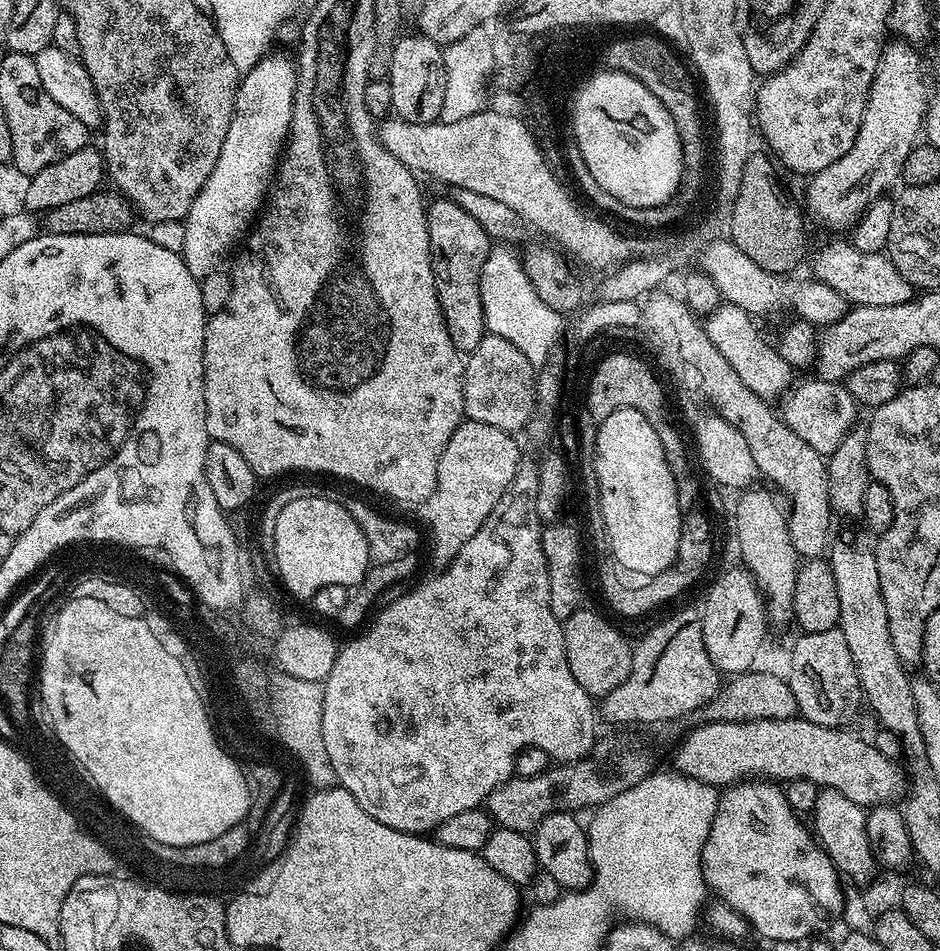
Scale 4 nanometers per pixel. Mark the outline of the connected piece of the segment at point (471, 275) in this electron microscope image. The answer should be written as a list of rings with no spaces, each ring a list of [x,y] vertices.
[[[429,203],[426,211],[434,286],[438,294],[438,302],[442,306],[442,318],[450,334],[450,342],[454,342],[454,346],[460,353],[471,354],[486,334],[480,279],[482,266],[486,266],[486,258],[494,244],[483,226],[456,203]]]

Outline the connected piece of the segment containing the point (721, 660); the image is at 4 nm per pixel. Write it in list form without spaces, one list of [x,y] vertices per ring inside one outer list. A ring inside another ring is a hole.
[[[743,566],[724,572],[708,588],[704,596],[702,618],[702,642],[710,662],[722,674],[747,672],[760,656],[760,647],[764,644],[764,627],[770,624],[768,609],[763,595],[756,587],[756,578]]]

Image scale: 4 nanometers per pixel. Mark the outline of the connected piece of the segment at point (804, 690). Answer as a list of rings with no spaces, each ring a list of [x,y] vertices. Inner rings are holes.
[[[837,626],[821,632],[797,635],[792,644],[792,657],[788,660],[786,679],[796,699],[796,707],[803,719],[827,728],[844,728],[860,712],[864,691],[860,688],[858,670],[854,658],[850,658],[850,646],[846,646],[846,634]]]

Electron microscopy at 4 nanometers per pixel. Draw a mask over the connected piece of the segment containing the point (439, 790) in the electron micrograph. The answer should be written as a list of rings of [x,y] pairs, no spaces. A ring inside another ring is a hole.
[[[521,459],[518,470],[514,474],[514,482],[510,482],[510,486],[506,486],[506,494],[502,494],[502,498],[498,498],[498,506],[494,506],[494,510],[490,510],[490,514],[486,518],[486,522],[482,522],[482,526],[478,530],[478,534],[474,534],[474,538],[470,538],[470,542],[466,542],[466,546],[462,546],[460,553],[447,566],[429,580],[421,582],[417,588],[412,588],[408,593],[400,594],[392,603],[385,603],[384,609],[376,616],[376,621],[361,634],[357,640],[352,640],[348,645],[341,647],[336,654],[334,662],[334,670],[330,670],[330,674],[322,681],[324,689],[324,701],[322,702],[322,743],[326,746],[326,755],[330,758],[330,766],[334,766],[334,774],[338,781],[339,787],[344,788],[350,794],[354,794],[354,798],[358,802],[358,806],[362,806],[362,810],[366,810],[366,814],[370,814],[370,818],[378,818],[378,822],[382,822],[382,826],[390,826],[399,832],[410,832],[413,834],[428,834],[435,830],[442,822],[446,822],[446,818],[454,818],[454,814],[462,814],[462,810],[470,810],[471,808],[479,808],[488,799],[488,795],[492,793],[500,784],[505,784],[507,780],[512,779],[516,772],[516,756],[523,752],[526,748],[537,748],[542,750],[545,756],[556,762],[573,762],[575,760],[583,760],[592,751],[592,747],[596,745],[598,733],[596,733],[596,720],[598,721],[598,708],[594,703],[593,697],[586,694],[586,690],[582,690],[582,686],[578,686],[574,674],[570,674],[570,662],[566,662],[566,646],[564,645],[564,626],[556,617],[554,610],[550,610],[550,574],[548,573],[548,563],[546,562],[546,554],[542,550],[542,523],[538,516],[538,510],[535,509],[535,502],[538,497],[538,480],[539,466],[535,459]]]

